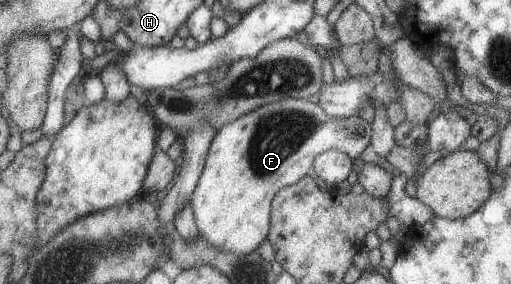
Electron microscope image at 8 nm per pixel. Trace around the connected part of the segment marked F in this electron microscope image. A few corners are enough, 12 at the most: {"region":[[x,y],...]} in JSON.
{"region":[[308,99],[222,126],[191,198],[199,235],[246,256],[276,192],[337,149],[371,144],[359,117]]}

